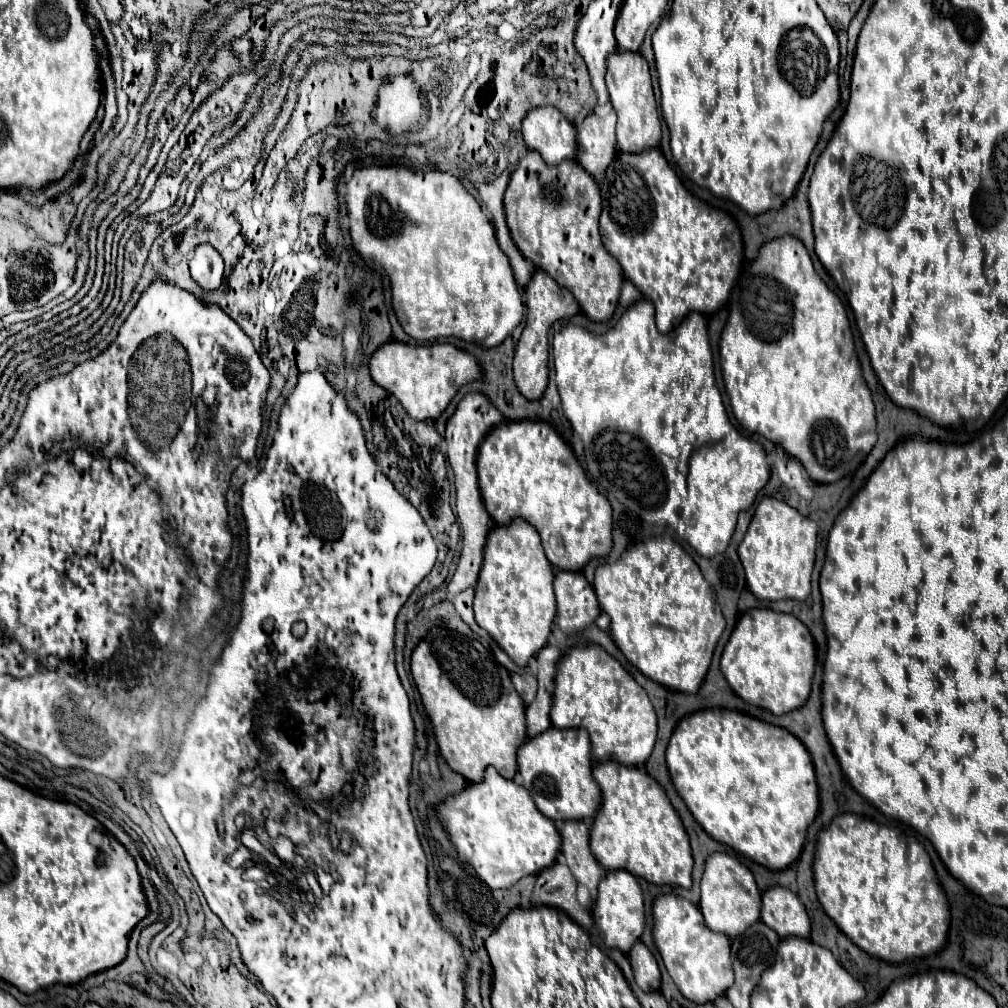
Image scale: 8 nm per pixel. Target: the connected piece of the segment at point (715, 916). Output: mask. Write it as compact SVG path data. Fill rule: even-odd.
M714 852L706 860L706 868L702 876L700 910L710 930L722 932L730 938L742 934L746 926L752 926L754 922L760 920L760 890L756 886L752 872L744 864L740 864L736 858L724 852Z

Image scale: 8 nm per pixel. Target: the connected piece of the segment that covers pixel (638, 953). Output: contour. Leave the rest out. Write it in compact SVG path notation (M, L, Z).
M638 940L632 948L632 952L628 954L630 958L630 964L632 964L632 970L634 970L634 978L636 978L636 984L646 990L646 992L654 992L654 990L660 990L660 984L662 984L662 974L660 974L660 968L658 968L658 962L654 958L654 954Z

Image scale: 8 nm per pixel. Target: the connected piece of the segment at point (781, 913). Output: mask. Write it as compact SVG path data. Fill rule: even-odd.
M774 886L762 896L762 922L780 938L810 936L810 920L800 898L782 886Z

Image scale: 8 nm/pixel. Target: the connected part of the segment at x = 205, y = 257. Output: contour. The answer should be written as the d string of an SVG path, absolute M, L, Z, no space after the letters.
M208 244L198 246L190 260L190 274L202 290L206 292L216 290L222 284L222 276L224 276L222 256Z

